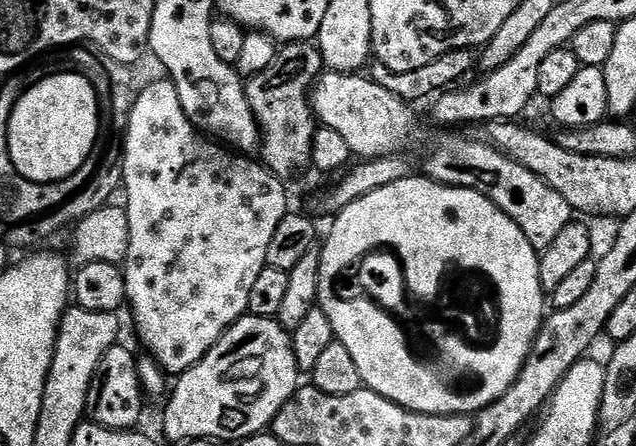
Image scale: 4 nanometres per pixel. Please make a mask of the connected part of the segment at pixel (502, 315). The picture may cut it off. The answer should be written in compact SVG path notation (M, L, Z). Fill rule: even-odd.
M412 176L397 180L386 188L377 188L361 200L353 200L349 208L334 215L327 243L321 249L321 280L319 281L318 305L329 316L333 324L335 341L345 344L349 356L357 363L364 387L413 412L422 414L469 414L476 415L500 398L517 380L521 368L527 362L533 340L543 326L545 317L545 291L539 279L539 254L535 246L529 244L525 232L497 204L493 204L484 194L476 190L466 190L460 186L442 186L426 176Z

